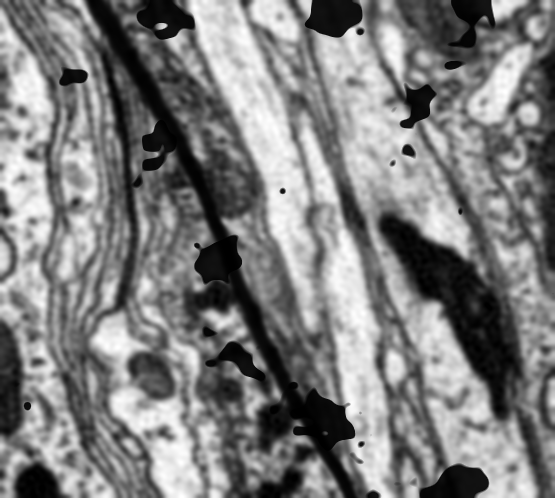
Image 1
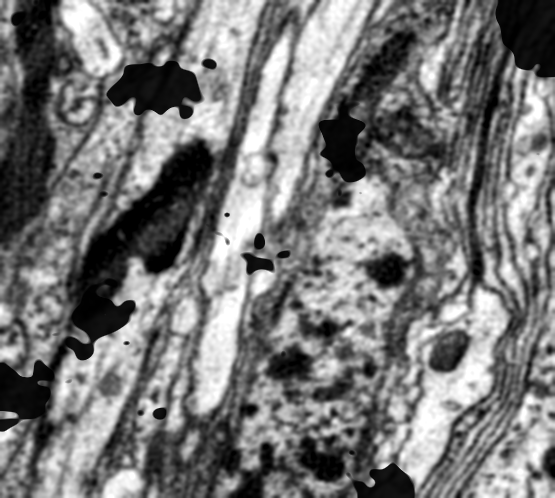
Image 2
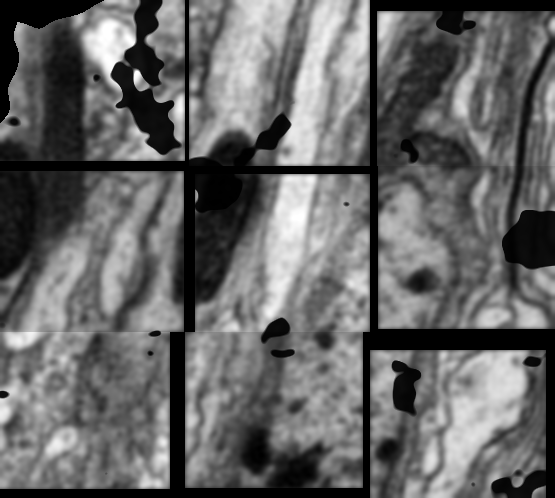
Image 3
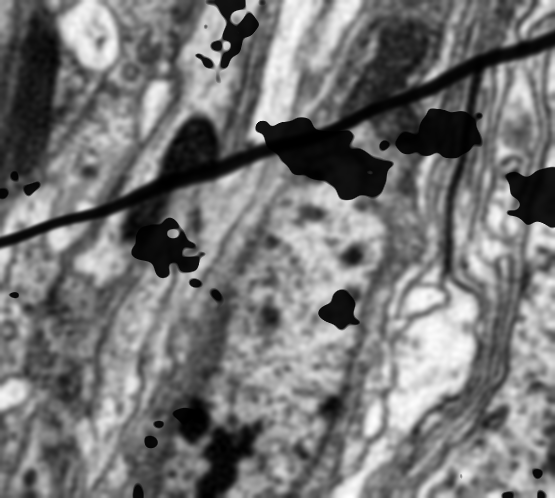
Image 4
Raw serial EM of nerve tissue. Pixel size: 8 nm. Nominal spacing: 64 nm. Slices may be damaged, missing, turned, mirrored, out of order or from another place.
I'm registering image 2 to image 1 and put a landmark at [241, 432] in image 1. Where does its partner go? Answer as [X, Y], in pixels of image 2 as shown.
[364, 406]

